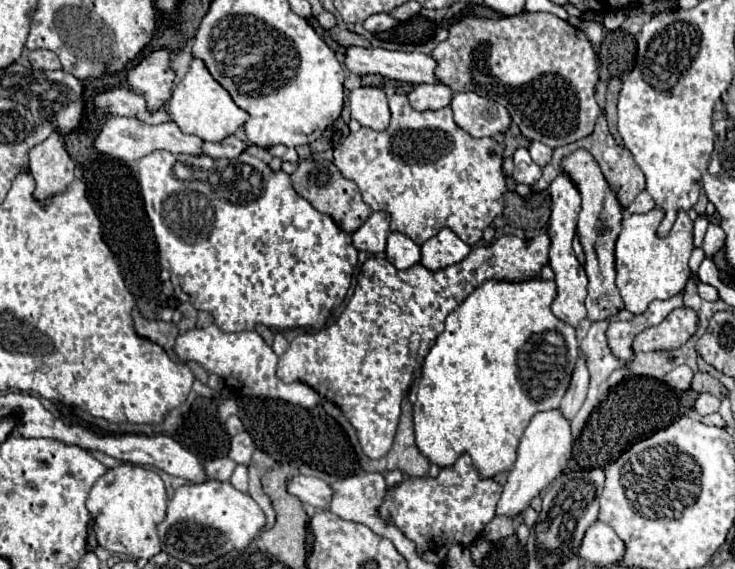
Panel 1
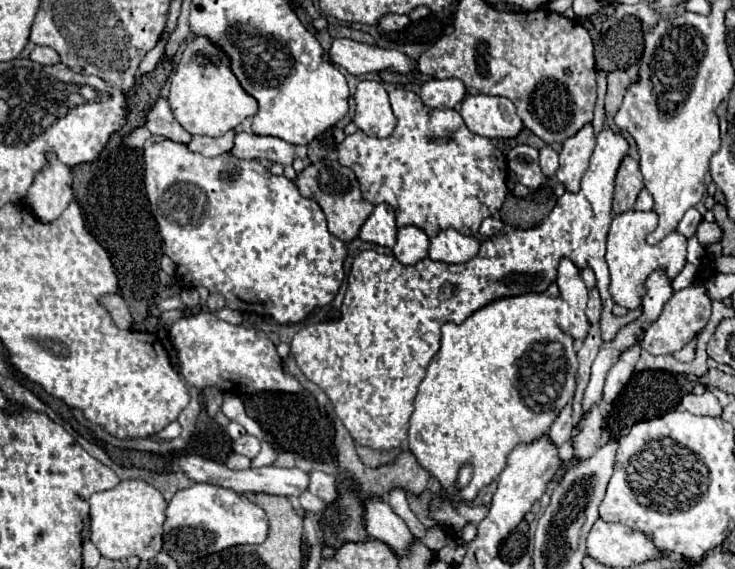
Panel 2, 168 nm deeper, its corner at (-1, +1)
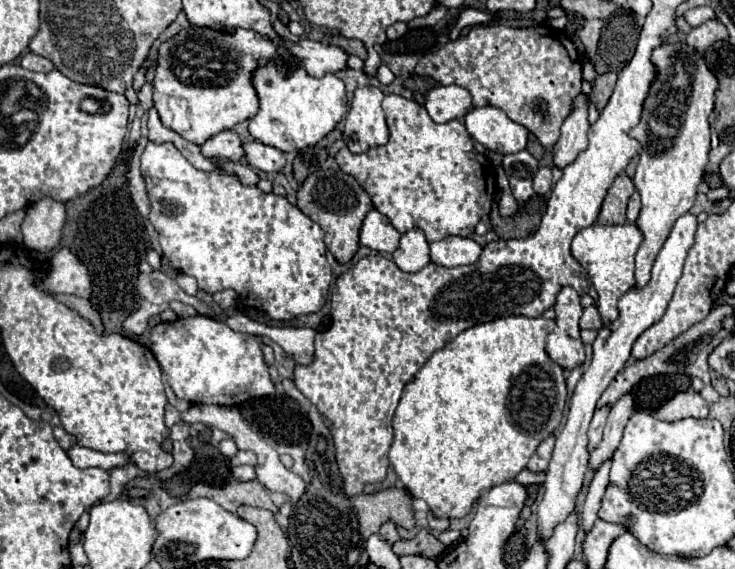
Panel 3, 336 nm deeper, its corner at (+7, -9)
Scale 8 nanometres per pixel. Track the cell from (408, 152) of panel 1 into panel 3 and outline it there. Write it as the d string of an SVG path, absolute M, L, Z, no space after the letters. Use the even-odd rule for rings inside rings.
M388 94L382 106L390 128L390 140L384 146L376 146L366 154L352 154L344 146L334 156L340 170L358 180L364 192L372 198L374 208L384 216L388 216L398 232L404 234L408 230L420 228L428 242L436 242L446 236L460 236L460 238L472 236L482 216L490 214L490 206L496 192L496 172L490 166L490 162L478 154L464 124L460 120L438 124L428 116L424 106L396 94Z

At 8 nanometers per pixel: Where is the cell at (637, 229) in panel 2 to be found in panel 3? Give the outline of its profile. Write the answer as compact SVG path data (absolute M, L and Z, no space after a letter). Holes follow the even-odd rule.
M594 224L590 228L584 228L576 234L572 240L572 254L574 258L586 268L596 292L598 292L598 310L600 316L606 320L616 320L618 316L618 300L622 294L626 294L634 284L634 254L638 246L642 244L644 234L636 224L608 224L600 226Z

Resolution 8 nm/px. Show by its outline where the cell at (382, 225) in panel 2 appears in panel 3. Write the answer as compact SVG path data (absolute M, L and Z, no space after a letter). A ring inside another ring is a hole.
M370 210L360 230L360 244L380 254L392 254L398 248L400 232L378 210Z

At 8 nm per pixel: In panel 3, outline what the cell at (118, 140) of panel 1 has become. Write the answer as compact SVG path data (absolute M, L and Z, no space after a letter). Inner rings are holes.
M224 130L216 136L212 136L208 142L202 146L202 156L218 162L218 160L230 160L230 162L240 162L244 152L240 146L240 138L232 130Z

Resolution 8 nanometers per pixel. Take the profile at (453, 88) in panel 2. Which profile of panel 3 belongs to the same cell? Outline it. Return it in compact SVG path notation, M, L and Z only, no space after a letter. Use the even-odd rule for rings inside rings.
M436 86L426 94L424 108L434 122L448 122L462 118L472 106L470 92L460 86Z

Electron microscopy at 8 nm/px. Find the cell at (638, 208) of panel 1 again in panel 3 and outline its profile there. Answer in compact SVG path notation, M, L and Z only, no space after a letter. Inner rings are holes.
M634 192L628 202L628 222L634 224L638 220L638 214L640 214L640 194Z

